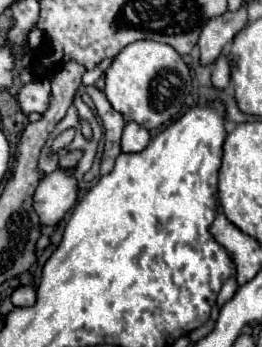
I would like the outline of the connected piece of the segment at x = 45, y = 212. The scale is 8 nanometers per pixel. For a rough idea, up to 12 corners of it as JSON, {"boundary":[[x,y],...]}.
{"boundary":[[66,170],[36,188],[34,210],[42,226],[56,226],[74,206],[76,180]]}

